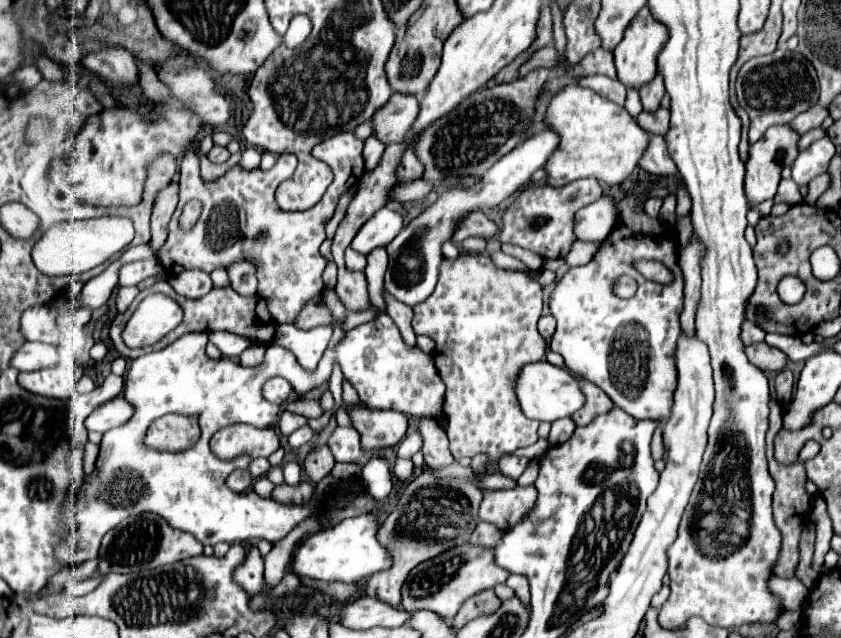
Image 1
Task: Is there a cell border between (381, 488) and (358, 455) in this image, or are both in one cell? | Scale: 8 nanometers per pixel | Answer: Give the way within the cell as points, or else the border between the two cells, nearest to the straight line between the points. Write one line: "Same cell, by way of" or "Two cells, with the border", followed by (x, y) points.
Two cells, with the border (363, 467), (374, 456), (378, 454)

